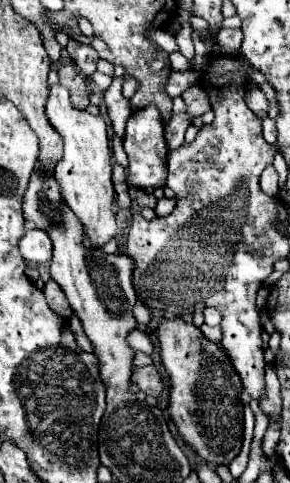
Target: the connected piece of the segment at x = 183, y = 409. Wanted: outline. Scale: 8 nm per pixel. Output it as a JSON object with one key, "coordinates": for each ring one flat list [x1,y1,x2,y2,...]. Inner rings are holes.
{"coordinates":[[180,317,160,319,156,327,162,365,170,377,168,411,182,439,212,467,228,465,242,447,242,379,232,367,228,353,202,335,196,325]]}

